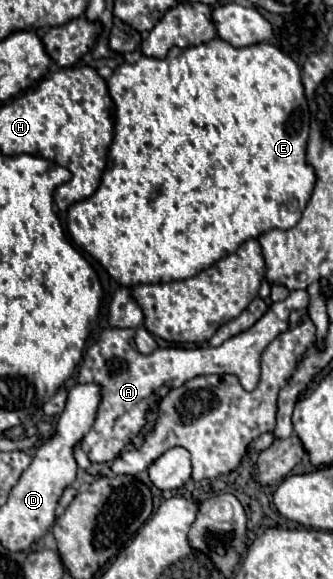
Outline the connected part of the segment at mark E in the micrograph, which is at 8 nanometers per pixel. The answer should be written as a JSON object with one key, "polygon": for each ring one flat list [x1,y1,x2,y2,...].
{"polygon":[[213,38,201,46,191,48,171,48,167,58,147,58,143,56,135,66,121,64,111,80,107,82,109,94,113,102,117,102,117,118,115,118,115,138,109,148,107,168,103,172,101,184,97,192,91,198,85,198,73,206,69,206,67,212,67,230,73,238,73,242,93,256,119,284,123,286,137,286,137,284,155,284,155,282,173,282,173,280,185,280,195,276,197,272,209,268,217,260,221,260,227,254,233,254,243,242,251,238,259,238,263,232,273,228,293,228,301,212,305,210,313,186,315,186,315,170,311,164,307,164,307,140,310,131,310,112,303,92,301,72,295,60,287,54,283,54,279,48,259,42,245,48,233,48,229,42,221,38]]}

